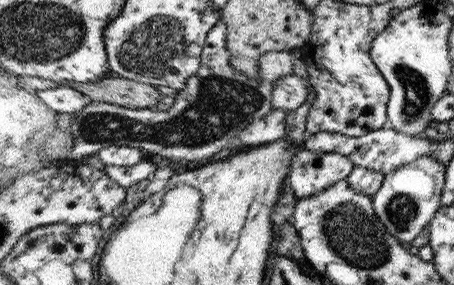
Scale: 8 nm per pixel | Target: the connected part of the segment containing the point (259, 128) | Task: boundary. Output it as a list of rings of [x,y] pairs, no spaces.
[[[271,110],[261,120],[249,124],[247,128],[238,134],[238,138],[244,146],[252,147],[263,143],[270,143],[285,136],[285,119],[288,112],[283,110]]]

